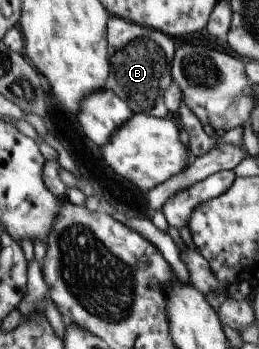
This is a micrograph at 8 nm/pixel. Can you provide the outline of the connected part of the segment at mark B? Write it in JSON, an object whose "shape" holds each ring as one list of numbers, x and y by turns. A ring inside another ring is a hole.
{"shape":[[110,16,106,22,106,51,109,72,105,77,104,88,116,94,132,113,159,118,171,116,163,105,162,96,171,82,170,64,175,52,172,37,129,20]]}

